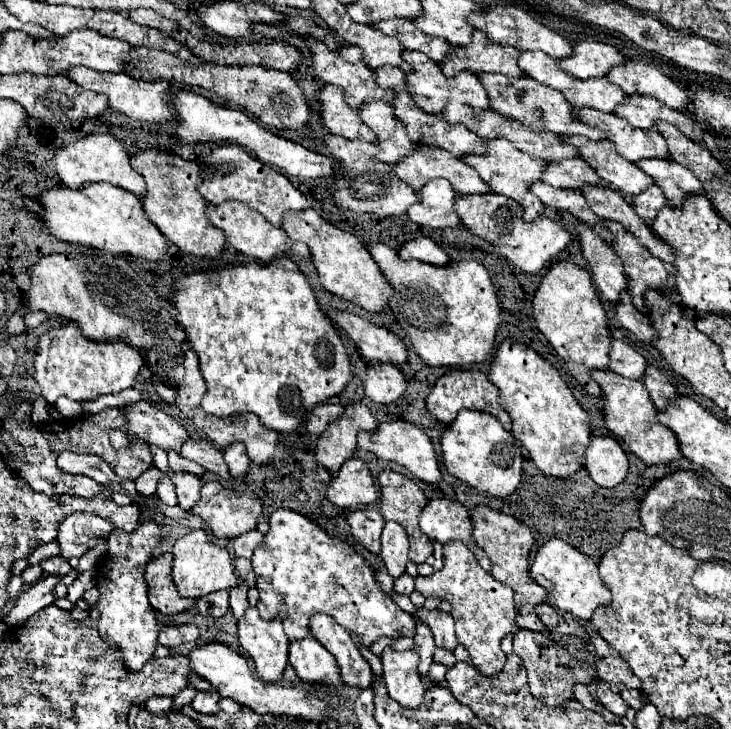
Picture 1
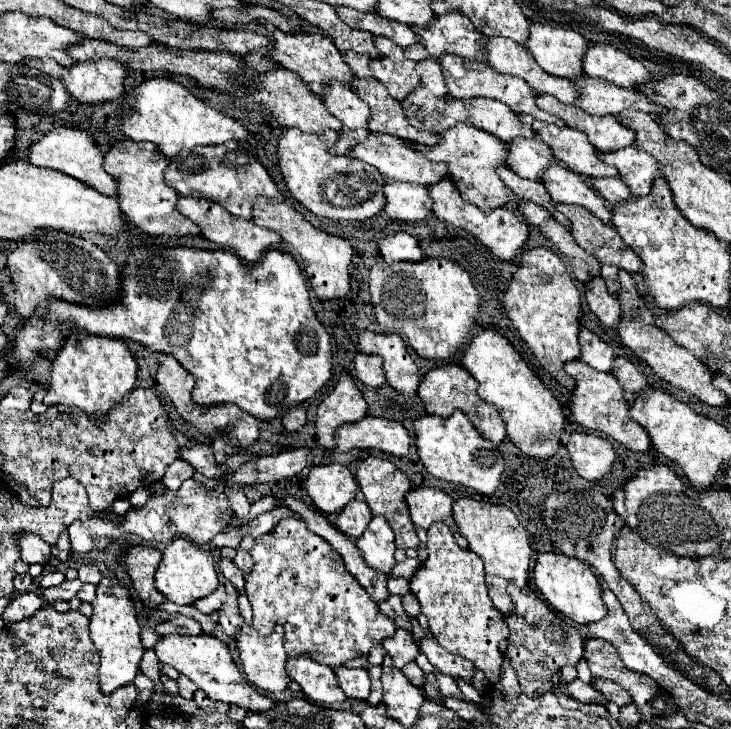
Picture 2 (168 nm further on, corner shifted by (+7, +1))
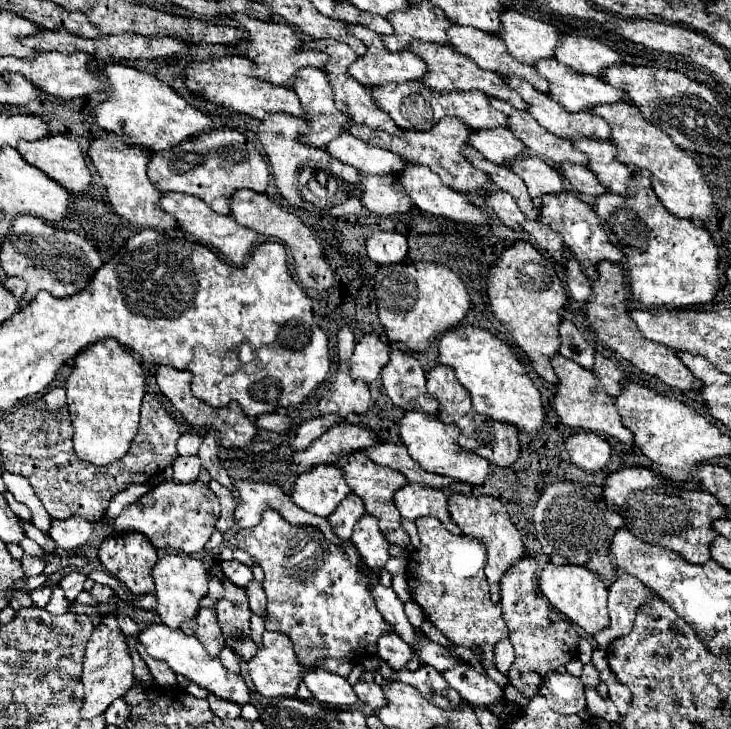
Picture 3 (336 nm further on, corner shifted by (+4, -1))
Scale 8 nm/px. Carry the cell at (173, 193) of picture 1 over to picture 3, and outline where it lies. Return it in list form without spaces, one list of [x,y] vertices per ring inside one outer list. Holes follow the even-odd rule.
[[[108,134],[106,138],[94,140],[90,144],[88,154],[90,154],[92,164],[96,166],[96,172],[102,178],[102,184],[108,190],[108,198],[110,198],[110,204],[116,210],[116,214],[120,214],[122,218],[126,218],[132,224],[148,226],[148,228],[158,230],[158,232],[176,230],[178,228],[176,218],[172,218],[168,212],[160,210],[160,206],[158,206],[158,202],[162,198],[162,192],[152,186],[148,174],[146,174],[148,162],[152,158],[152,152],[148,148],[136,146],[136,144],[128,144],[124,138],[120,138],[116,134]]]

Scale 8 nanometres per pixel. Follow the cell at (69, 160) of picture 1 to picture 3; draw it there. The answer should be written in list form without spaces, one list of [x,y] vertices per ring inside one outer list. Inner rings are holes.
[[[48,136],[34,142],[20,142],[18,152],[32,166],[44,170],[50,178],[64,184],[70,192],[86,192],[92,186],[92,172],[78,142],[66,136]]]

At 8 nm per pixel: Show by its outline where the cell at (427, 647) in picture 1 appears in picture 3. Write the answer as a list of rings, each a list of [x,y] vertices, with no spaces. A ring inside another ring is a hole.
[[[390,632],[378,638],[378,656],[398,672],[406,668],[406,664],[414,656],[414,650],[396,632]]]

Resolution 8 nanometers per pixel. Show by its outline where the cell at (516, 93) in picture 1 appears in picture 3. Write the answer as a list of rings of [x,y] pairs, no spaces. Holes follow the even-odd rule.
[[[412,42],[410,50],[420,56],[426,64],[428,64],[428,78],[424,80],[424,84],[436,92],[442,92],[442,94],[450,94],[450,92],[458,92],[458,90],[480,90],[492,98],[498,98],[498,100],[504,100],[508,102],[510,106],[514,106],[516,110],[528,110],[528,104],[520,98],[520,94],[516,90],[512,90],[504,78],[496,72],[488,72],[488,70],[482,70],[476,66],[476,62],[472,62],[468,56],[448,48],[448,46],[436,46],[436,44],[424,44],[424,42]]]

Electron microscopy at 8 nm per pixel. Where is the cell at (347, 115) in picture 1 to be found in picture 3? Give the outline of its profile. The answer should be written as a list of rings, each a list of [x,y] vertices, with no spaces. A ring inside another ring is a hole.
[[[232,56],[232,58],[220,58],[220,60],[210,60],[210,62],[192,62],[186,68],[188,76],[188,88],[206,100],[220,104],[224,108],[230,108],[234,112],[248,114],[252,118],[264,120],[268,114],[278,114],[278,112],[288,112],[292,116],[304,118],[304,110],[300,106],[298,94],[290,88],[282,86],[272,86],[270,82],[264,82],[250,72],[256,68],[256,64],[244,56]]]

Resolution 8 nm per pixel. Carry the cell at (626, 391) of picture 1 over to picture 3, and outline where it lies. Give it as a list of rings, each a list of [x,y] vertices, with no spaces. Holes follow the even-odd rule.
[[[556,354],[552,356],[552,366],[554,372],[558,374],[560,382],[558,382],[558,392],[554,398],[554,410],[558,412],[560,420],[570,426],[570,428],[582,428],[588,432],[598,432],[598,434],[606,434],[612,436],[620,442],[626,444],[634,444],[634,436],[632,432],[622,424],[618,408],[614,404],[614,398],[606,394],[602,382],[598,380],[596,374],[592,374],[592,370],[586,370],[582,366],[578,366],[576,362]]]

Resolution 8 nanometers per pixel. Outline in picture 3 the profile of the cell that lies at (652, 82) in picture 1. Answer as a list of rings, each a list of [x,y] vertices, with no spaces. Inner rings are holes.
[[[564,34],[560,50],[556,50],[556,60],[564,66],[570,66],[576,72],[590,76],[602,76],[606,68],[622,64],[622,58],[606,44],[594,38],[570,36],[570,34]]]

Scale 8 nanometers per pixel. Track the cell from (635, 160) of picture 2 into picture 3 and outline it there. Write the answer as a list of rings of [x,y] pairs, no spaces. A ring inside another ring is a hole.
[[[576,140],[574,146],[588,154],[588,168],[596,172],[600,182],[604,182],[614,194],[630,194],[632,170],[618,160],[618,148],[612,142],[600,140]]]

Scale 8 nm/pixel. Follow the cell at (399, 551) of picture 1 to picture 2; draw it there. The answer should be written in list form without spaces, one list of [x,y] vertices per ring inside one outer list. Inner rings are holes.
[[[373,516],[355,544],[371,568],[389,574],[389,570],[395,566],[395,536],[383,516]]]

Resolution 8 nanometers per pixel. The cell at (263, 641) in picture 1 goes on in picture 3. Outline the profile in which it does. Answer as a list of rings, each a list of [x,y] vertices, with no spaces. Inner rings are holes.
[[[264,632],[262,646],[258,646],[256,656],[248,662],[248,674],[262,696],[276,698],[276,696],[296,696],[300,684],[300,664],[296,662],[292,642],[284,632]]]

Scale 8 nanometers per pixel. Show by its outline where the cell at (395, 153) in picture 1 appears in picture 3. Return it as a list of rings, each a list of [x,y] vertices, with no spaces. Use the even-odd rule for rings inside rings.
[[[304,68],[300,70],[300,74],[296,74],[296,82],[292,82],[292,86],[306,110],[306,122],[312,126],[312,130],[306,136],[300,136],[302,142],[308,142],[310,146],[316,148],[326,148],[334,138],[342,136],[348,126],[352,124],[352,118],[348,114],[342,114],[336,104],[334,104],[334,92],[332,92],[332,84],[328,82],[328,74],[324,74],[324,70],[320,68]]]

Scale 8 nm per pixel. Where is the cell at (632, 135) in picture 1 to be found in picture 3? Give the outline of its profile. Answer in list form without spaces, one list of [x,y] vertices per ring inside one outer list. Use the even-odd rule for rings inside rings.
[[[506,78],[508,80],[508,84],[514,88],[514,90],[518,90],[520,92],[520,96],[528,102],[528,114],[532,114],[532,118],[540,124],[540,126],[544,126],[548,132],[552,132],[552,134],[556,134],[556,136],[562,136],[562,138],[566,138],[566,140],[610,140],[610,124],[604,120],[604,118],[600,118],[600,116],[596,116],[596,114],[592,114],[592,112],[578,112],[578,114],[574,114],[574,112],[568,112],[564,106],[560,106],[558,102],[554,102],[552,98],[548,98],[546,94],[542,94],[542,92],[538,92],[532,84],[528,84],[526,80],[520,80],[520,78]]]

